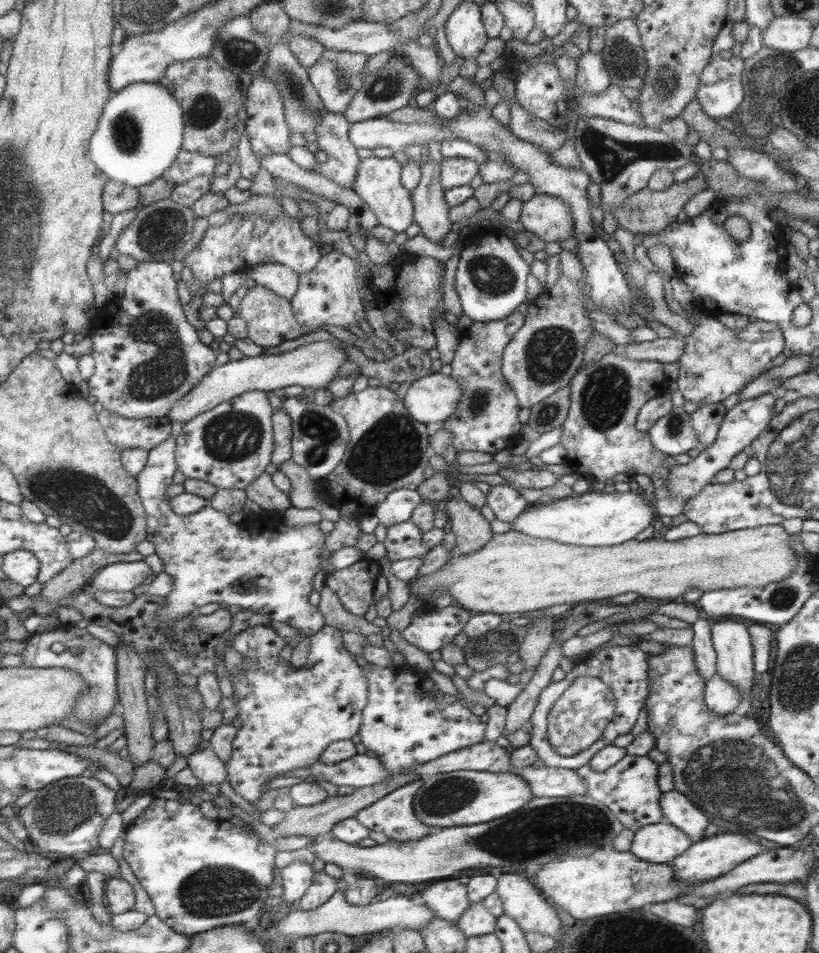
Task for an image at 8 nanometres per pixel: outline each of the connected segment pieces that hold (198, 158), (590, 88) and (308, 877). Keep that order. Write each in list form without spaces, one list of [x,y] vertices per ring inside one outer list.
[[[181,148],[173,164],[163,172],[162,177],[174,185],[189,181],[199,175],[211,175],[215,168],[214,156],[191,153]]]
[[[589,50],[581,55],[577,62],[577,74],[575,76],[577,86],[589,94],[603,92],[612,82],[604,68],[601,54]]]
[[[293,860],[281,869],[282,900],[286,903],[299,900],[314,878],[311,864]]]

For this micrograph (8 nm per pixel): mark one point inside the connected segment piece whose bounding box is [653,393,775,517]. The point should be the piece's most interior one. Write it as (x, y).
(740, 425)

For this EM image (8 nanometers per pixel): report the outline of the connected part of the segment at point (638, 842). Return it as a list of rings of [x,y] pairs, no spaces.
[[[665,821],[639,827],[628,851],[639,860],[668,864],[692,844],[691,837]]]

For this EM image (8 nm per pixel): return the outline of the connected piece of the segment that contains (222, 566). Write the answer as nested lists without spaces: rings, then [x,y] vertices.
[[[167,437],[163,442],[148,450],[145,466],[135,476],[137,494],[146,518],[146,540],[153,543],[154,553],[161,559],[162,571],[169,574],[173,581],[173,589],[164,596],[165,603],[155,611],[159,622],[173,622],[183,618],[191,610],[209,604],[209,602],[234,604],[241,609],[253,610],[257,614],[269,616],[271,620],[285,622],[296,628],[302,636],[310,637],[324,624],[321,611],[307,601],[313,590],[311,582],[320,566],[320,551],[324,546],[324,534],[317,524],[301,527],[289,527],[283,524],[281,513],[268,516],[244,518],[241,522],[233,523],[229,515],[215,510],[206,504],[193,514],[181,516],[171,510],[169,500],[165,499],[165,491],[177,470],[174,459],[175,438]]]

